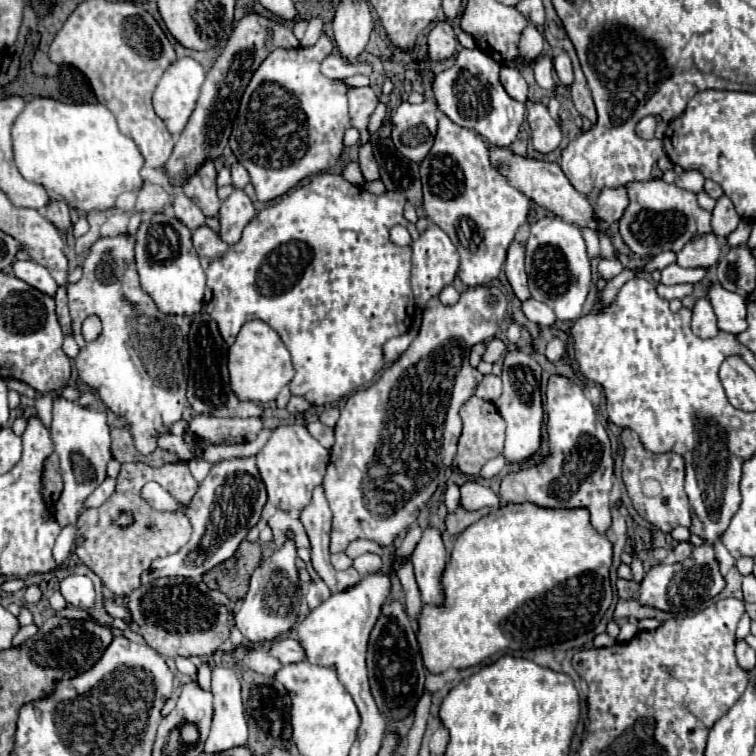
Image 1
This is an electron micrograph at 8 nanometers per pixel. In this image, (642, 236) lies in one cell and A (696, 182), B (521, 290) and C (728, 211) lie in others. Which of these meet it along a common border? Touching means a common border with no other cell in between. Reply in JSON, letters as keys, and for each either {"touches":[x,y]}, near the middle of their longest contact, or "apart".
{"A":{"touches":[683,188]},"B":"apart","C":{"touches":[710,221]}}

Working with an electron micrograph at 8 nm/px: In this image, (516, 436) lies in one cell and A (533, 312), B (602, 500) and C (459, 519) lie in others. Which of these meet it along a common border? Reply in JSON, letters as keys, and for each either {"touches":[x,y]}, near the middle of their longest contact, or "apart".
{"A":"apart","B":{"touches":[543,407]},"C":"apart"}

